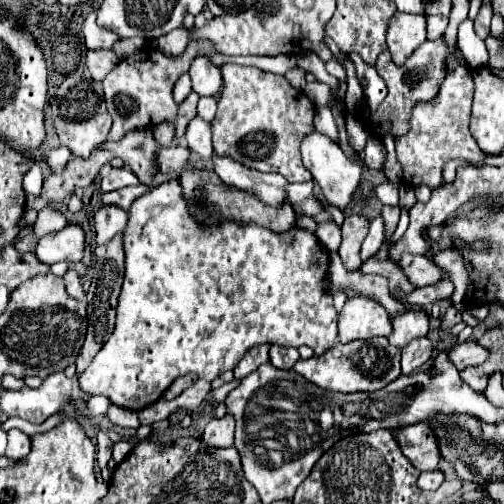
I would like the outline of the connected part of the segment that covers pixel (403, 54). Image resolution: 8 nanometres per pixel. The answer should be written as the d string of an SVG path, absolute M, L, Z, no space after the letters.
M395 13L395 17L391 17L391 25L387 27L387 47L395 65L403 65L407 57L427 39L425 29L425 15Z

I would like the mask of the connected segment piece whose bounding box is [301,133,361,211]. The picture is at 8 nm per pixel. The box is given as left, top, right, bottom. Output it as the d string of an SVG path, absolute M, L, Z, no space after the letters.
M311 133L303 139L301 143L301 153L303 153L303 163L311 171L315 183L321 187L325 201L341 211L347 211L347 205L351 201L351 195L355 193L359 179L361 179L361 165L353 163L337 143L333 143L329 137L321 133Z

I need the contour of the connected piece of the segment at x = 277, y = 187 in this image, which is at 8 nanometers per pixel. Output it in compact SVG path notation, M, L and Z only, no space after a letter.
M213 155L211 159L213 159L213 171L227 185L249 191L273 207L279 207L283 203L285 199L283 187L287 185L287 181L279 173L261 173L255 169L247 169L245 165L231 161L231 157Z

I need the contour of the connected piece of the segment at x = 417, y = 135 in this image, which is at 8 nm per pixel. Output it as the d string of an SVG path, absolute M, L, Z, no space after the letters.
M457 63L449 65L449 73L439 89L439 95L431 103L419 103L413 109L411 131L397 139L397 159L403 165L403 183L419 187L427 185L431 189L443 187L441 167L451 159L483 161L485 155L479 151L479 145L469 133L471 117L471 99L473 99L473 77L469 69L463 69Z

